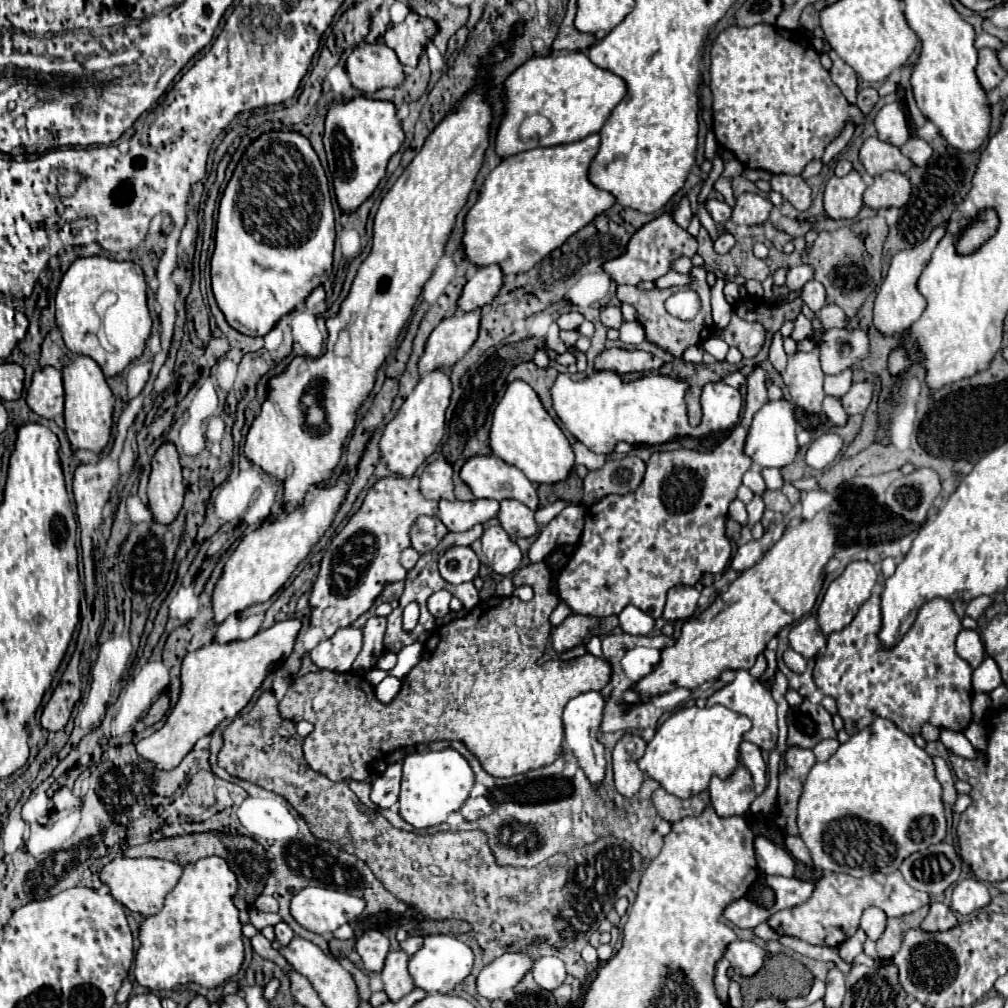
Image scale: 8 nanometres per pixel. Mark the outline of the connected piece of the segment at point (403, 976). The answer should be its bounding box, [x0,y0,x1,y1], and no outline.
[380,950,416,1002]

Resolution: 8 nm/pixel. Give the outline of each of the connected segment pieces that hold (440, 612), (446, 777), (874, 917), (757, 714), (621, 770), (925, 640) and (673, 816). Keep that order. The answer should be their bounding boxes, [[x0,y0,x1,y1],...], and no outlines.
[[428,590,452,618],[400,748,474,828],[860,908,886,940],[706,670,778,750],[612,734,646,798],[814,588,972,736],[652,788,708,822]]

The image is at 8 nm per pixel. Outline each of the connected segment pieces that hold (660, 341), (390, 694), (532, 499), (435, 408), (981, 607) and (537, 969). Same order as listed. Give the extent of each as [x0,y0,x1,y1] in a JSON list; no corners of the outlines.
[[618,268,714,358],[374,676,402,702],[460,456,538,510],[380,368,452,478],[966,596,992,620],[532,958,566,990]]

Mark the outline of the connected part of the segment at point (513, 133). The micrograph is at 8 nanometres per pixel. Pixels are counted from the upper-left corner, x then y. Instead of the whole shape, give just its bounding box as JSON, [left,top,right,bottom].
[496,51,626,158]

